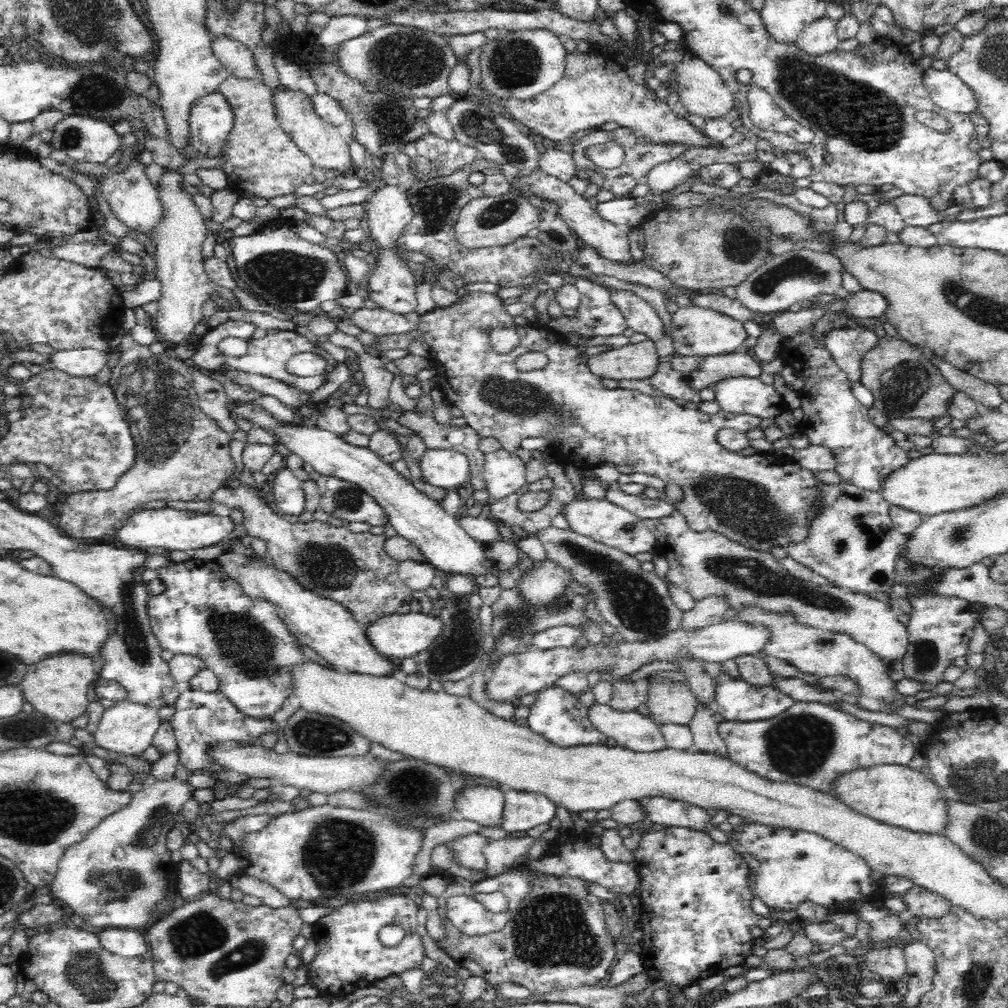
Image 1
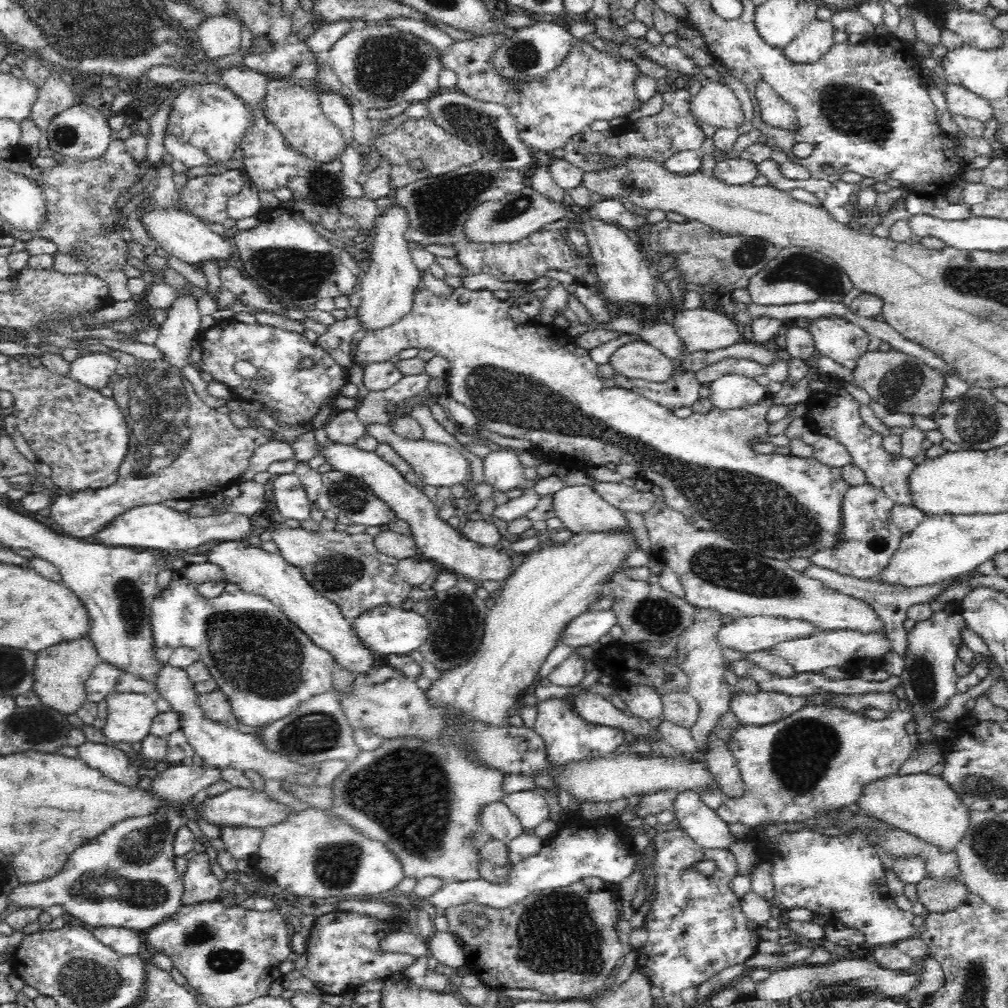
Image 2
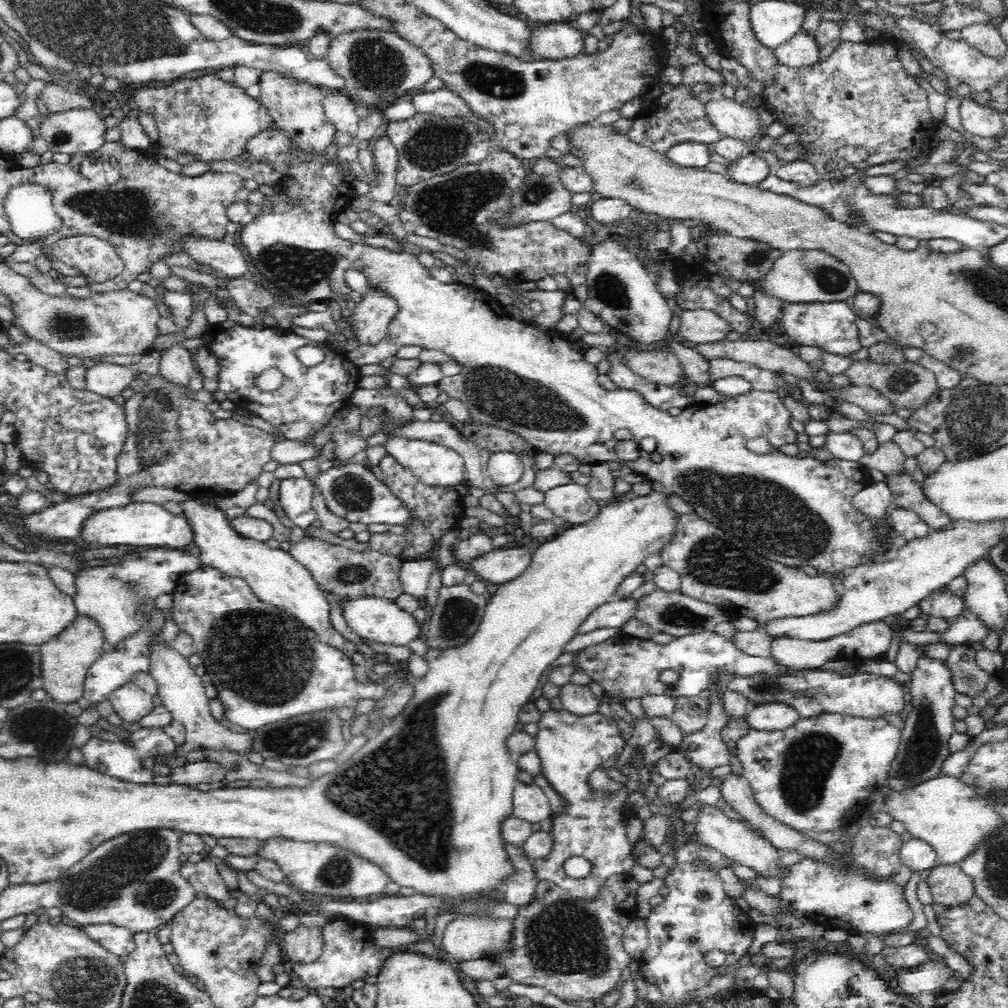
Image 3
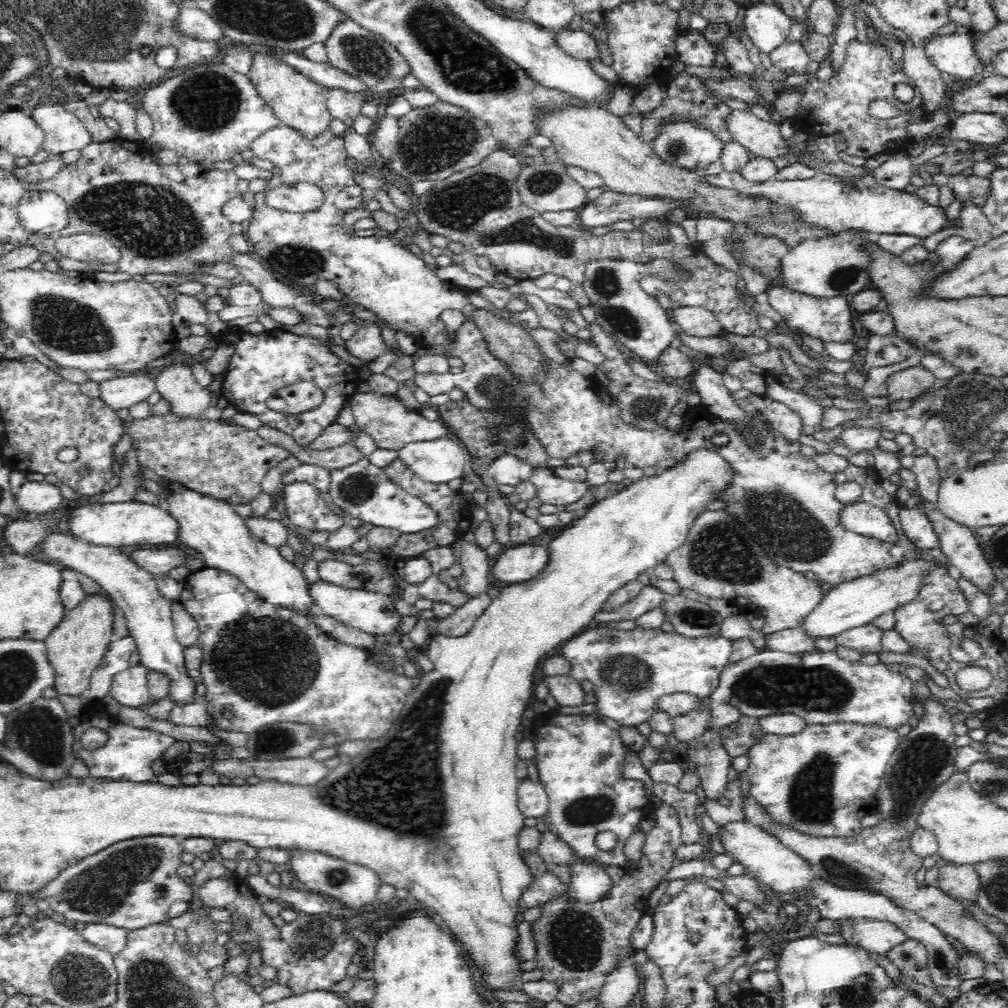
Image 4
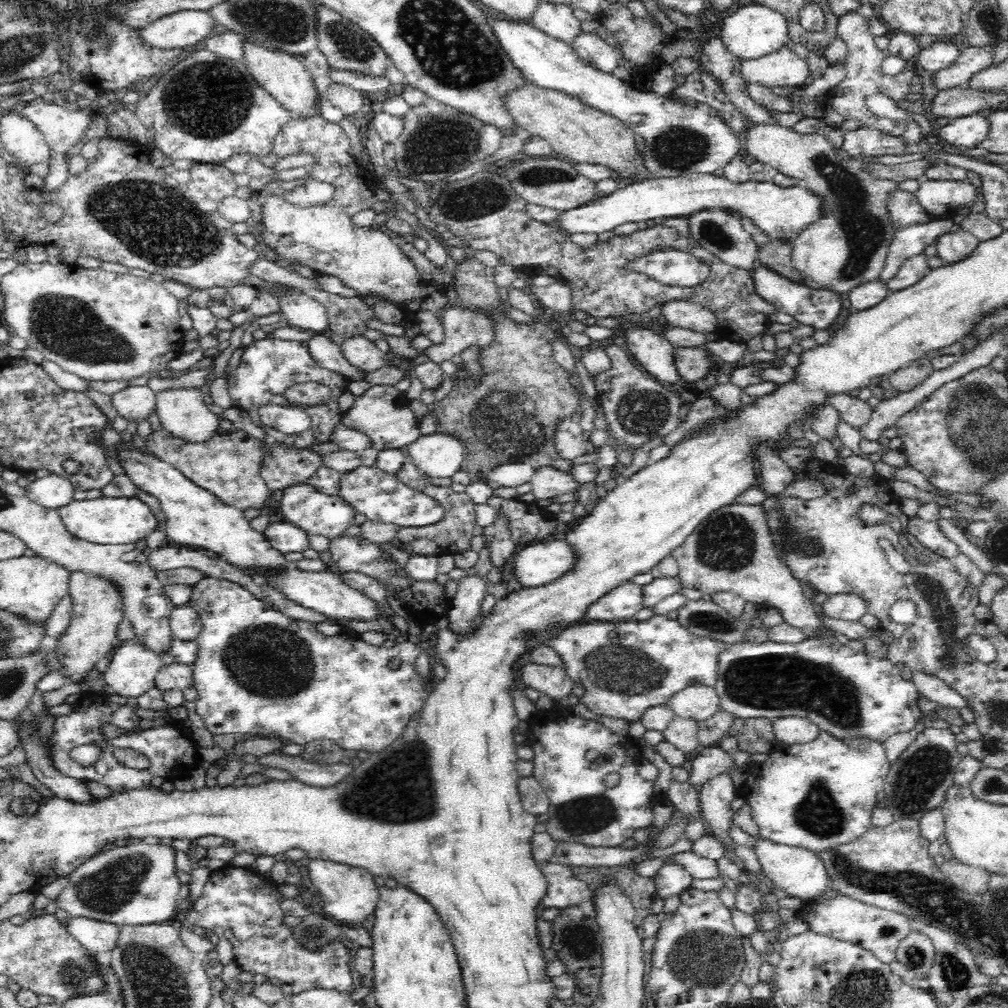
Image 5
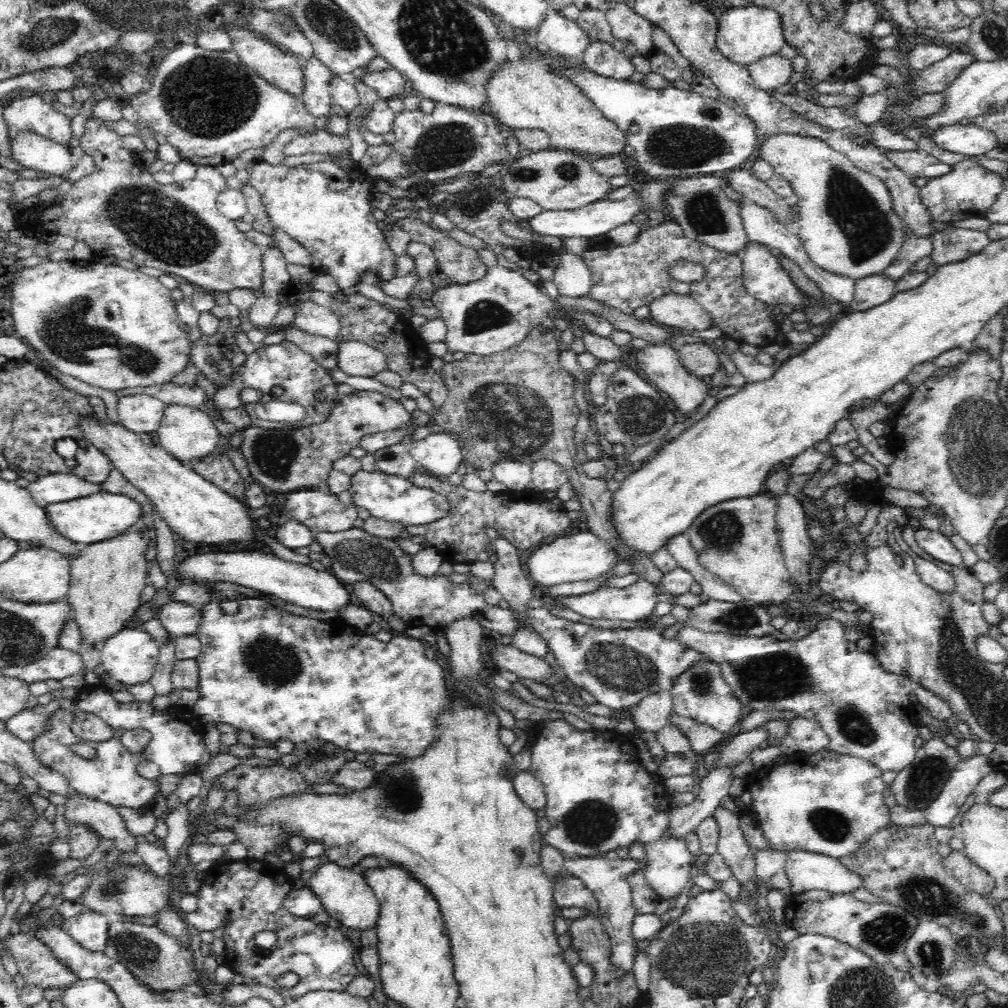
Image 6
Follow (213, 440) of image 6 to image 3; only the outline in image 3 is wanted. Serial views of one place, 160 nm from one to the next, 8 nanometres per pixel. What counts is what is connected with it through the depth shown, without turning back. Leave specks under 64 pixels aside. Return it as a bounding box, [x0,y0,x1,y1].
[159,338,197,386]

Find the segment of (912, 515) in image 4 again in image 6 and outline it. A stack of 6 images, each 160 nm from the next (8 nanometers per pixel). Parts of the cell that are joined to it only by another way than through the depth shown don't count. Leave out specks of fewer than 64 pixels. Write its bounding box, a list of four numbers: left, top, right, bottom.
[915,526,962,567]

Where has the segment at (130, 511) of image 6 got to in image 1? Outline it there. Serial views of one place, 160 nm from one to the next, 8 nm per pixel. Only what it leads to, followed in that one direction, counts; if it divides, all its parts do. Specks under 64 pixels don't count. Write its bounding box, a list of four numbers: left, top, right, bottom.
[114,507,240,552]

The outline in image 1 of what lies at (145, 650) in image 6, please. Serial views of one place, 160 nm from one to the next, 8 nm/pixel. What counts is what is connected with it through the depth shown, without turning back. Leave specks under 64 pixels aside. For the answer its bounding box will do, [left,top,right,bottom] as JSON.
[94,701,163,758]

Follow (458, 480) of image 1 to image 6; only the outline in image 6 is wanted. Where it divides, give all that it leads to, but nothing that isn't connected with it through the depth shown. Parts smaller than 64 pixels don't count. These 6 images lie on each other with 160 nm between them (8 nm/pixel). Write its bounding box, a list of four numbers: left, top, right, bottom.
[408,433,463,479]

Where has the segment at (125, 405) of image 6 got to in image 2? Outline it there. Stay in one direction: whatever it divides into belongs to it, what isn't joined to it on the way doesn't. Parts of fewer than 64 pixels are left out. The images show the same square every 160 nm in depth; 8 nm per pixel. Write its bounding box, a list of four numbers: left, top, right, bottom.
[69,352,119,390]

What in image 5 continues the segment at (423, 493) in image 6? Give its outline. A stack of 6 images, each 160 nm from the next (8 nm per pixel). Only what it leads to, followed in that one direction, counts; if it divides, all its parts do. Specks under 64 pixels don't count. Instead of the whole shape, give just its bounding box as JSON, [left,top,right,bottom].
[339,464,445,529]

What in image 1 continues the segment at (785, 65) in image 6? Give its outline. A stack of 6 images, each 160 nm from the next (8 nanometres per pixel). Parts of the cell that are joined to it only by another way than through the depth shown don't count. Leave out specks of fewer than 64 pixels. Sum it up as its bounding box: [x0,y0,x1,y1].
[795,17,840,55]

